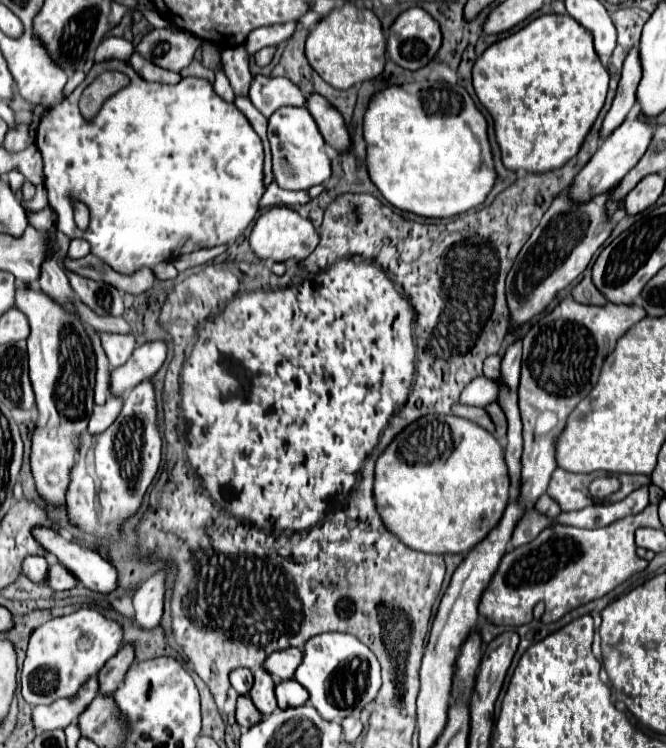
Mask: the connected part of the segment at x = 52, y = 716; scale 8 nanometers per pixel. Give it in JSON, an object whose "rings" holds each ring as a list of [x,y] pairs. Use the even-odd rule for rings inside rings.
{"rings":[[[90,677],[76,697],[64,697],[60,701],[54,701],[52,705],[38,705],[34,707],[34,725],[50,731],[50,729],[64,729],[70,723],[74,723],[80,713],[92,703],[92,699],[98,695],[98,677]]]}

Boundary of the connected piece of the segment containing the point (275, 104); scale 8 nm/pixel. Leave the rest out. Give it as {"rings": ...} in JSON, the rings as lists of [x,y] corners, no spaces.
{"rings":[[[254,77],[248,97],[264,117],[270,117],[276,109],[284,105],[306,105],[306,95],[286,77]]]}

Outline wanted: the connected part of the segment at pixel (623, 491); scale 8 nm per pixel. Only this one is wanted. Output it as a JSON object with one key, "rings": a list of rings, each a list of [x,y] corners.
{"rings":[[[618,475],[618,479],[620,479],[622,487],[616,493],[616,501],[624,499],[626,495],[630,495],[632,491],[636,491],[642,485],[650,485],[650,477],[646,477],[646,475]]]}

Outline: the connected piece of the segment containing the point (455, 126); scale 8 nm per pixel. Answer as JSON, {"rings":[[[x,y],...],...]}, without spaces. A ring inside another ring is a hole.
{"rings":[[[412,81],[376,93],[364,115],[368,173],[388,203],[420,217],[454,217],[482,205],[496,183],[488,121],[460,85]]]}

